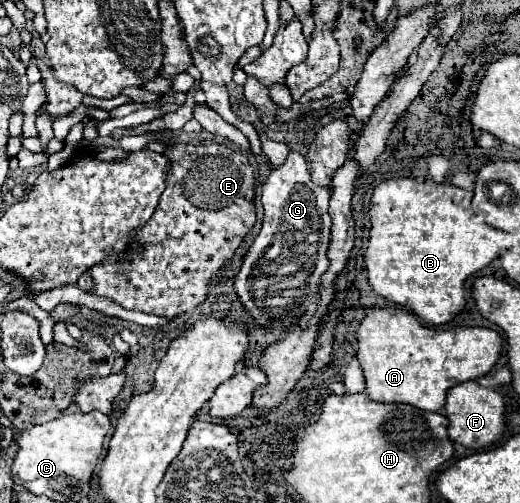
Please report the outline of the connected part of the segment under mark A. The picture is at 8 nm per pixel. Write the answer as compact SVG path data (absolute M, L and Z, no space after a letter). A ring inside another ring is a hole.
M375 307L357 329L357 359L365 375L365 393L373 401L409 403L423 411L441 411L449 387L485 375L499 359L501 337L485 327L429 327L399 307Z

